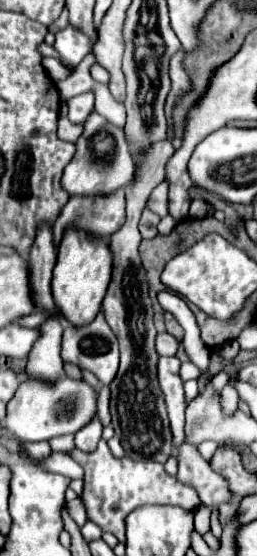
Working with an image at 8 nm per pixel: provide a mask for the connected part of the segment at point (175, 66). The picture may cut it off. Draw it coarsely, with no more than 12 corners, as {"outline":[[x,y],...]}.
{"outline":[[183,53],[171,59],[171,91],[167,97],[167,119],[175,99],[189,89],[183,71]]}

